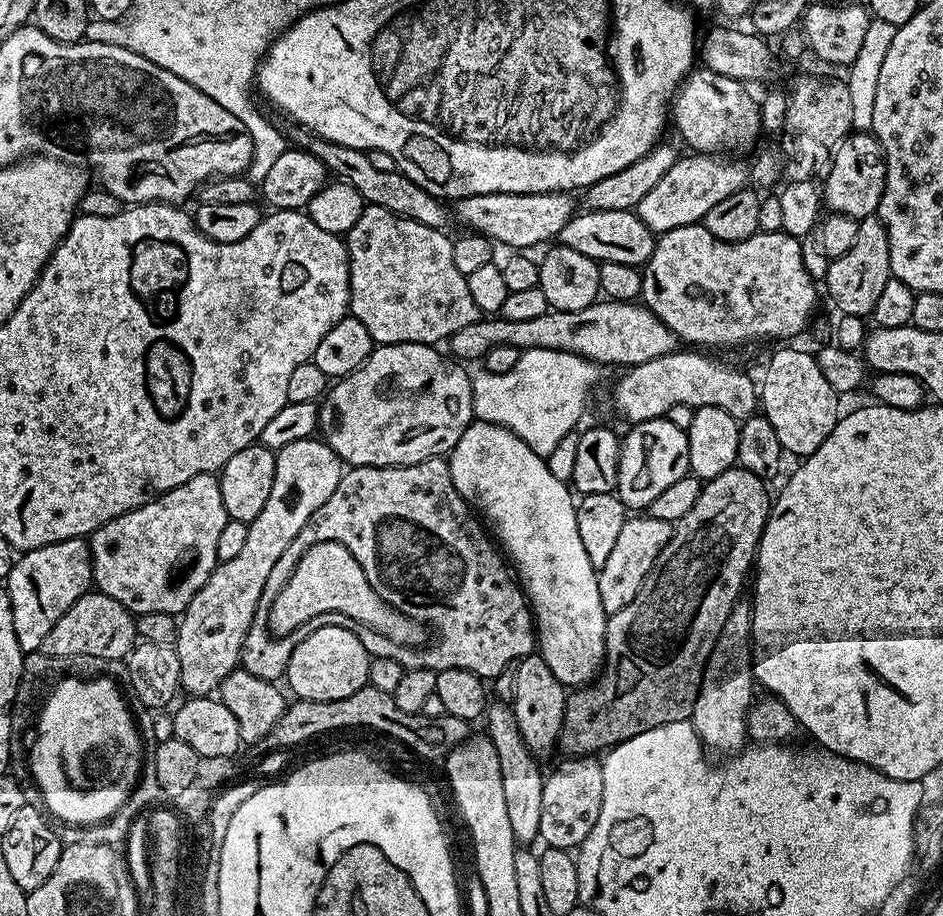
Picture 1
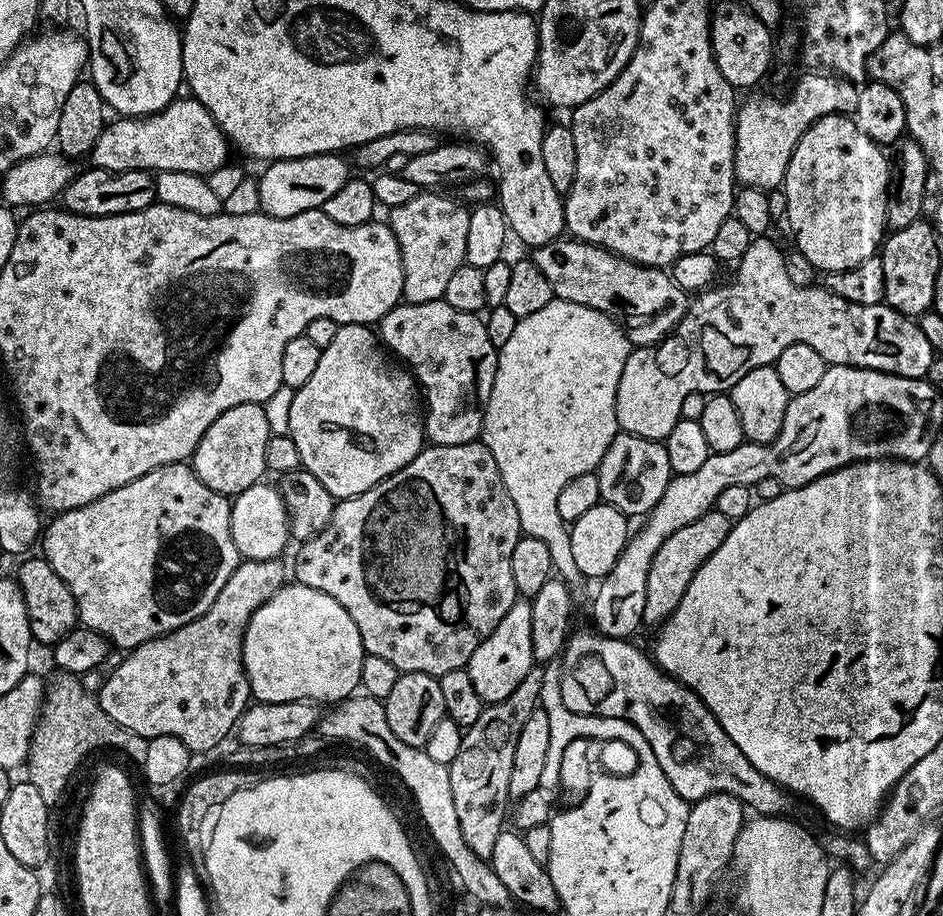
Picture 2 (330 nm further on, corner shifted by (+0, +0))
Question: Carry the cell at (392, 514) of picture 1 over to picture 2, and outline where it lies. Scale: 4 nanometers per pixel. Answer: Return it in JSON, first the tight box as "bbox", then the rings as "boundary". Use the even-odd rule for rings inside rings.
{"bbox":[295,439,522,677],"boundary":[[[479,439],[470,441],[469,444],[446,446],[445,444],[432,444],[426,446],[402,470],[390,474],[382,482],[370,486],[357,496],[345,500],[336,500],[336,508],[332,512],[330,522],[314,538],[303,541],[296,552],[295,583],[310,586],[314,590],[322,590],[322,594],[330,594],[354,618],[358,626],[358,634],[364,643],[364,651],[369,656],[386,658],[400,673],[421,672],[434,677],[442,677],[451,672],[461,671],[468,660],[478,650],[478,646],[506,618],[506,610],[514,606],[518,593],[514,584],[513,571],[510,570],[510,560],[513,557],[514,546],[522,537],[518,509],[514,506],[514,498],[506,490],[502,482],[502,474],[498,474],[498,462],[494,462],[494,454]]]}

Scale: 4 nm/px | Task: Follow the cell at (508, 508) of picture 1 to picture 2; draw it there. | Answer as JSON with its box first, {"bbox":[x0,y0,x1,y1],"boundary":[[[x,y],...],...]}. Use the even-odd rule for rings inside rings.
{"bbox":[559,630,794,816],"boundary":[[[595,630],[589,632],[573,631],[569,635],[567,644],[564,645],[562,655],[559,657],[560,664],[560,696],[559,703],[566,706],[566,710],[570,710],[574,714],[582,714],[583,716],[601,716],[602,718],[618,718],[619,720],[628,720],[642,734],[642,738],[646,738],[646,742],[650,742],[650,750],[654,750],[654,758],[658,758],[658,766],[662,766],[662,774],[666,774],[666,778],[670,782],[670,786],[674,786],[674,790],[684,800],[695,802],[706,798],[715,792],[725,792],[731,796],[738,797],[743,802],[745,809],[751,810],[756,816],[784,816],[792,808],[794,803],[793,797],[782,786],[778,786],[770,778],[766,778],[756,767],[746,758],[746,754],[742,754],[742,750],[738,750],[738,746],[734,746],[734,742],[730,738],[730,734],[726,734],[726,730],[722,730],[722,726],[714,718],[714,714],[710,714],[710,710],[704,703],[690,691],[685,684],[681,684],[679,680],[675,680],[673,676],[667,676],[662,669],[656,665],[656,661],[652,659],[647,651],[639,652],[628,640],[615,640],[609,636],[601,636]]]}

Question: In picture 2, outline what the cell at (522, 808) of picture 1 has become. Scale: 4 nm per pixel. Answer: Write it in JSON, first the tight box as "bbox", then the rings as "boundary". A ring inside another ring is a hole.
{"bbox":[466,598,534,705],"boundary":[[[520,598],[510,610],[506,610],[506,618],[494,626],[494,630],[474,650],[466,665],[470,682],[474,682],[474,690],[485,705],[502,702],[502,698],[510,698],[510,694],[526,678],[526,674],[534,667],[532,643],[530,642],[530,603]]]}

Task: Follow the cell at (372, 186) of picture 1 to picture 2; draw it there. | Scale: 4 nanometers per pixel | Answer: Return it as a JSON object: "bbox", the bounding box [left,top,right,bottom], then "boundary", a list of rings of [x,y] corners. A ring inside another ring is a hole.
{"bbox":[530,238,689,346],"boundary":[[[561,238],[554,242],[546,242],[531,253],[530,259],[536,263],[538,270],[542,270],[542,274],[546,274],[546,282],[550,282],[555,299],[578,302],[578,306],[590,306],[606,314],[615,324],[619,324],[633,346],[659,344],[675,329],[688,310],[689,293],[681,290],[665,269],[651,268],[645,264],[636,264],[633,260],[624,260],[596,244],[587,244],[585,240]]]}

